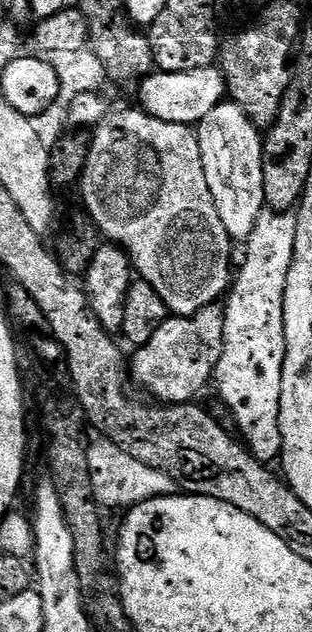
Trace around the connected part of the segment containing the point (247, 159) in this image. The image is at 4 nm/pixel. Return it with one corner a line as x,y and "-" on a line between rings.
229,100
221,102
196,127
200,156
204,160
204,180
208,180
208,188
212,192
212,200
216,200
216,212
220,212
220,220
224,220
224,228
228,236
235,243
245,243
252,236
256,228
256,220
264,212
266,197
264,196
264,168
262,167
263,135
259,127
252,124
252,120

